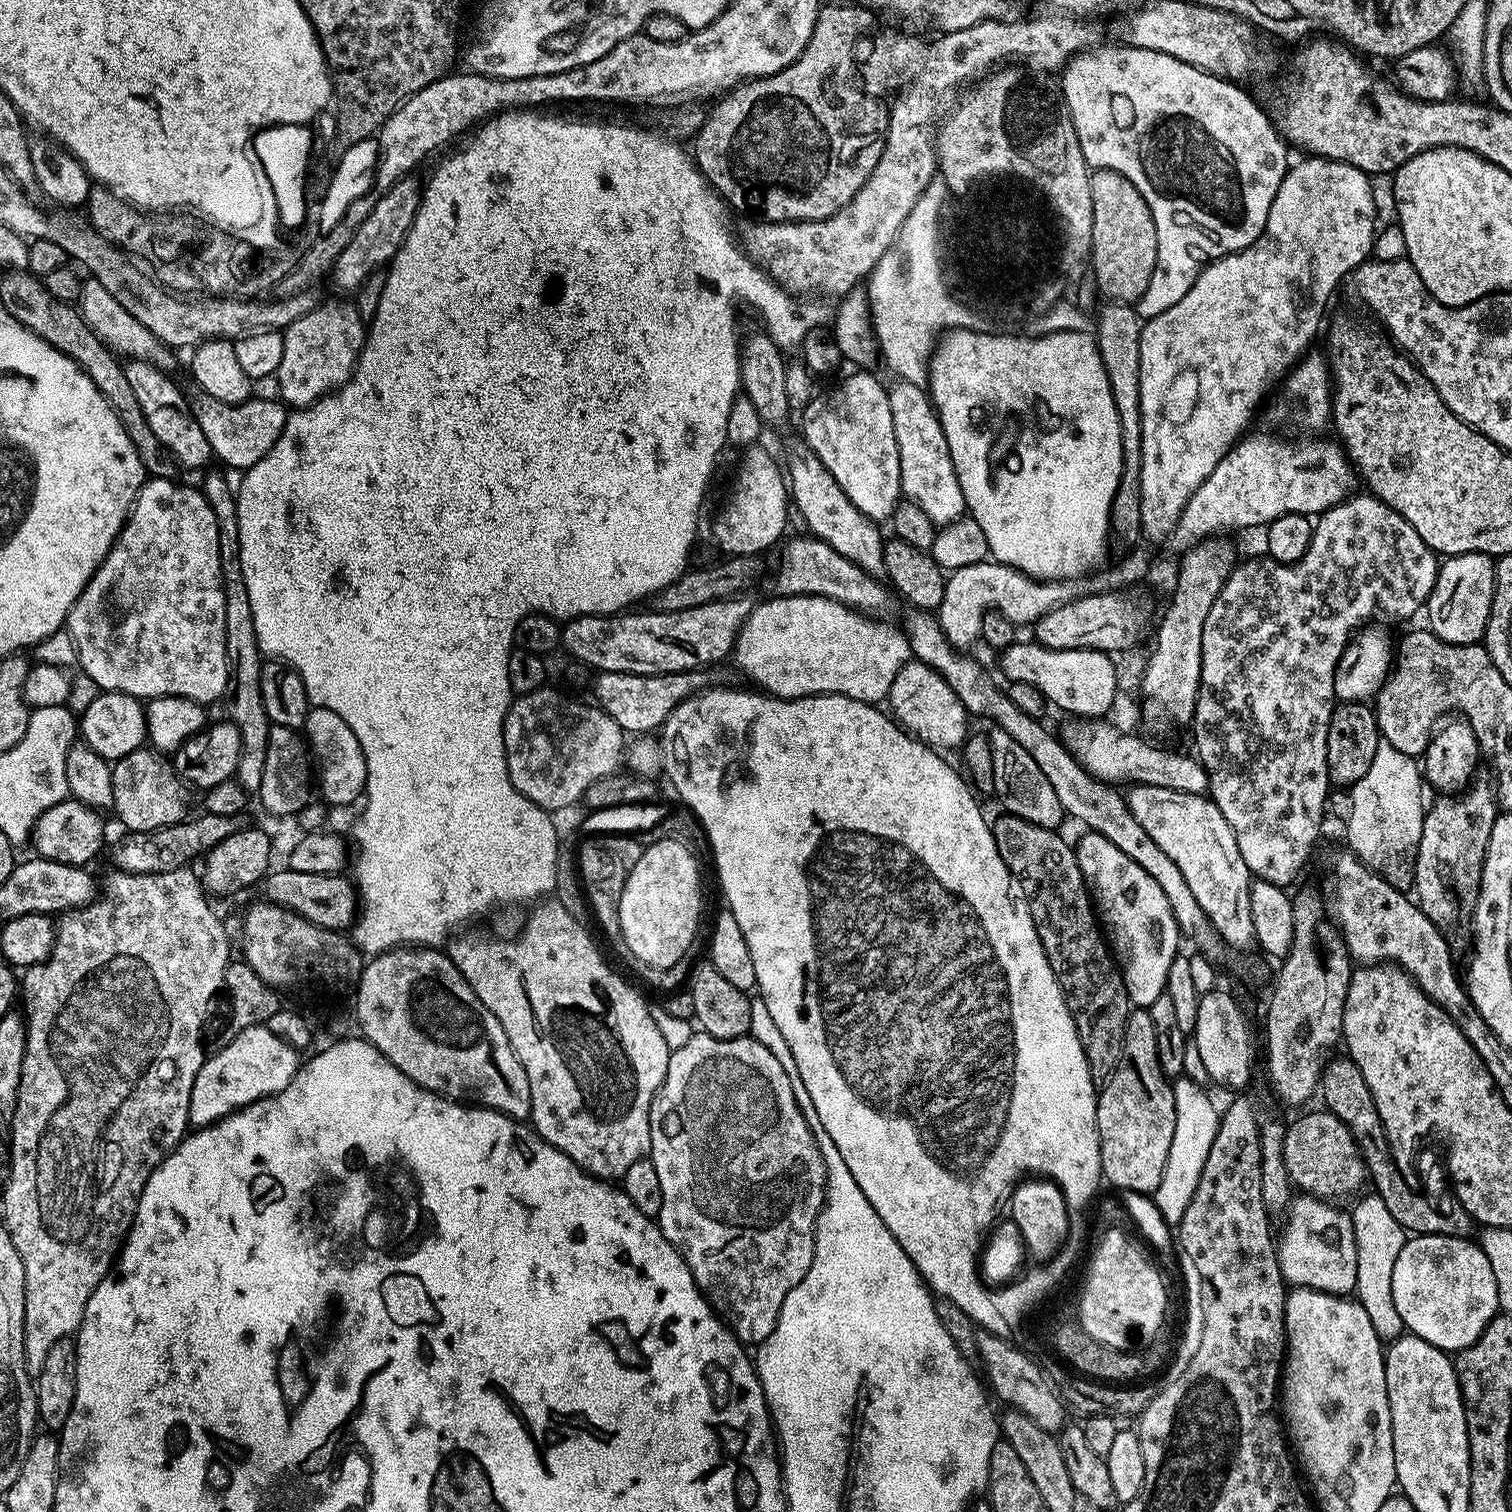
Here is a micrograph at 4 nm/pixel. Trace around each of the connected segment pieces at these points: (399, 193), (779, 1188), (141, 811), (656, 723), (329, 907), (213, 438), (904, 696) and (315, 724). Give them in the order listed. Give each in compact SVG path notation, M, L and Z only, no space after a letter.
M409 174L403 180L394 182L394 186L390 186L390 190L386 190L386 194L378 198L378 203L374 205L374 210L370 210L366 222L358 226L358 234L354 234L354 238L350 238L350 243L346 245L346 250L338 254L338 262L332 267L330 280L344 291L341 293L355 293L357 288L364 285L371 272L383 269L396 257L396 251L402 246L420 205L422 184L414 177L415 175Z
M697 1031L686 1046L670 1052L666 1078L650 1106L650 1159L654 1170L658 1170L658 1183L662 1185L662 1206L658 1223L664 1231L664 1237L682 1254L694 1282L711 1304L712 1311L721 1318L726 1317L728 1327L745 1346L763 1344L765 1338L775 1330L782 1302L790 1294L790 1290L798 1286L802 1278L806 1278L812 1265L816 1220L824 1207L824 1187L828 1184L826 1166L816 1144L816 1137L794 1098L794 1086L790 1086L790 1078L786 1078L782 1062L778 1062L778 1058L774 1058L774 1054L770 1054L770 1050L766 1050L766 1046L762 1046L762 1042L758 1042L751 1034L723 1040Z
M141 746L112 764L114 802L116 816L129 832L149 832L179 824L189 815L189 785L180 779L173 761L151 747Z
M711 671L671 672L661 676L639 676L601 672L596 680L595 703L628 734L652 734L663 728L666 718L683 700L704 691L713 683Z
M287 866L281 868L281 872L269 871L262 881L263 899L267 903L282 906L306 918L311 924L317 924L323 928L344 930L355 921L358 915L358 893L355 883L347 875L335 872L306 874L302 870L294 870Z
M197 391L195 395L196 397L193 395L190 400L194 418L198 426L202 426L206 442L210 442L213 457L217 461L220 459L225 464L223 465L225 469L246 470L262 462L262 458L266 458L266 454L270 454L270 450L278 442L288 421L289 409L276 398L273 400L253 398L240 404L231 404L218 402L218 398L210 398L210 394L202 391Z
M920 661L907 662L896 674L887 701L893 719L929 747L957 749L967 739L970 718L962 702L937 671Z
M313 708L304 720L303 733L314 767L314 776L322 792L321 799L331 807L344 806L363 795L366 780L366 760L357 735L332 710Z

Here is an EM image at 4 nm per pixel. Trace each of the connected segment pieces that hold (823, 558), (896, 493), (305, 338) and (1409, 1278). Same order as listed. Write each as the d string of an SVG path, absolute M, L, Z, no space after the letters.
M811 534L803 535L796 536L793 540L785 539L779 545L780 557L777 558L776 569L772 572L772 584L776 587L774 592L777 597L825 596L869 617L888 616L886 614L892 608L893 593L887 587L884 589L877 577L863 572L857 564L850 562L850 558L838 554L838 550L834 550L834 546L824 540Z
M871 371L854 372L825 396L813 395L812 401L802 410L802 439L812 447L814 454L818 454L822 466L834 474L834 482L842 486L846 498L850 498L866 518L888 522L902 499L898 441L890 414L888 389L871 376Z
M325 299L317 304L314 310L310 310L310 314L298 318L298 322L290 322L290 326L283 329L282 362L278 362L274 383L280 387L279 399L293 409L306 408L315 400L320 400L328 395L329 392L336 391L352 379L356 371L356 361L359 360L360 352L364 349L366 321L358 314L356 305L351 299L340 299L344 300Z
M1416 1234L1405 1239L1398 1254L1398 1262L1394 1262L1392 1297L1394 1310L1398 1310L1405 1329L1411 1335L1422 1338L1449 1354L1459 1353L1476 1343L1487 1325L1501 1311L1498 1282L1494 1278L1494 1270L1490 1270L1490 1262L1486 1258L1484 1249L1479 1243L1462 1236Z

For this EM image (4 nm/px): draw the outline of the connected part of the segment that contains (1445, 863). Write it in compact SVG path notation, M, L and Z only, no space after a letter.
M1477 779L1462 792L1444 794L1436 805L1429 807L1422 822L1422 838L1418 842L1414 865L1414 896L1420 908L1449 938L1460 936L1469 931L1472 916L1476 913L1476 903L1482 882L1482 870L1490 834L1498 815L1496 794L1491 783Z

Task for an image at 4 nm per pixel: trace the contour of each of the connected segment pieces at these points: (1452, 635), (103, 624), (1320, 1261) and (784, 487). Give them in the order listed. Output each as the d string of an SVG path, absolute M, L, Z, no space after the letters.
M1481 552L1447 557L1436 569L1436 581L1428 596L1427 627L1442 642L1479 644L1490 619L1492 595L1496 589L1496 566L1493 557Z
M157 476L145 479L144 484L132 503L128 521L124 524L120 535L112 544L106 558L96 568L96 573L82 590L82 594L74 602L66 621L66 631L76 644L78 668L83 675L90 677L97 689L105 692L125 692L131 696L139 696L141 701L156 700L160 696L181 696L190 698L208 706L211 700L219 701L226 690L228 681L228 655L226 654L226 598L224 597L224 579L220 569L220 551L218 550L218 522L214 518L214 510L210 510L210 502L199 487L191 488L188 484L180 484L179 479L167 480Z
M1300 1194L1288 1205L1286 1219L1283 1221L1284 1233L1278 1236L1278 1259L1280 1272L1289 1285L1297 1284L1300 1290L1328 1292L1332 1296L1347 1297L1355 1293L1358 1278L1358 1250L1354 1242L1352 1217L1347 1211L1339 1212L1335 1203L1311 1194Z
M760 447L743 449L744 461L736 472L732 493L729 494L724 509L717 514L716 525L712 528L721 550L728 552L724 554L729 557L756 556L766 551L772 543L775 545L785 535L783 532L788 524L788 508L790 512L790 485L782 471L781 461L779 464L766 449Z

